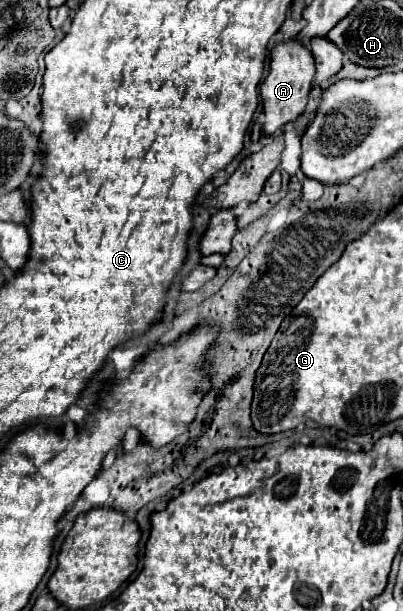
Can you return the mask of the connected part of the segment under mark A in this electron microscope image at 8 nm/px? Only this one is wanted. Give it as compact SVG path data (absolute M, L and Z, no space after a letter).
M287 40L283 44L277 44L271 54L271 66L269 76L261 84L261 98L263 98L263 136L273 136L279 128L283 128L289 122L295 122L297 116L305 110L307 96L313 82L313 56L309 48L299 40Z

